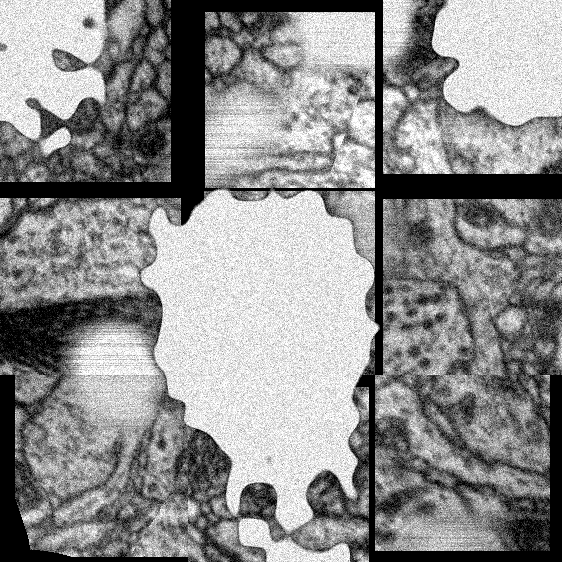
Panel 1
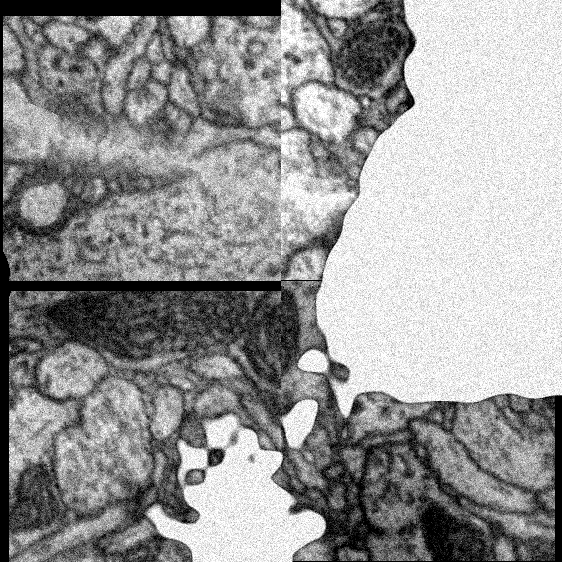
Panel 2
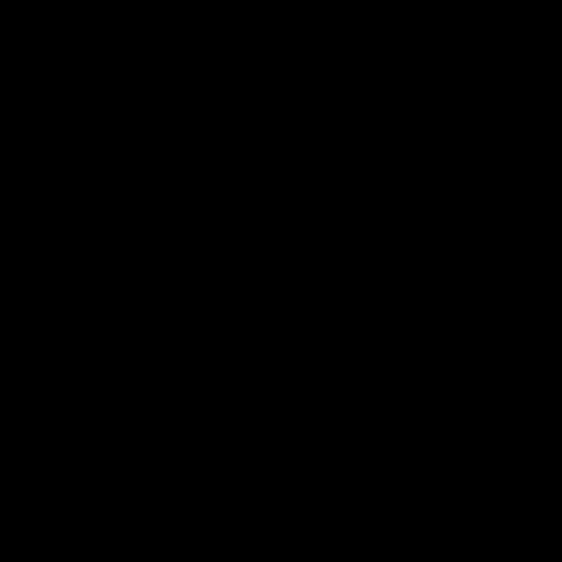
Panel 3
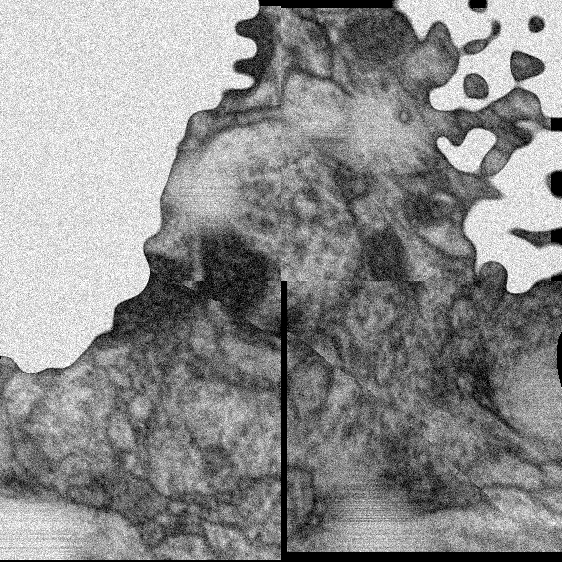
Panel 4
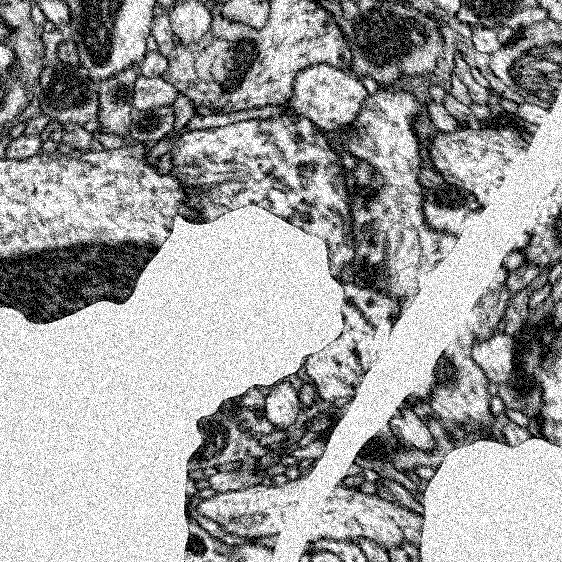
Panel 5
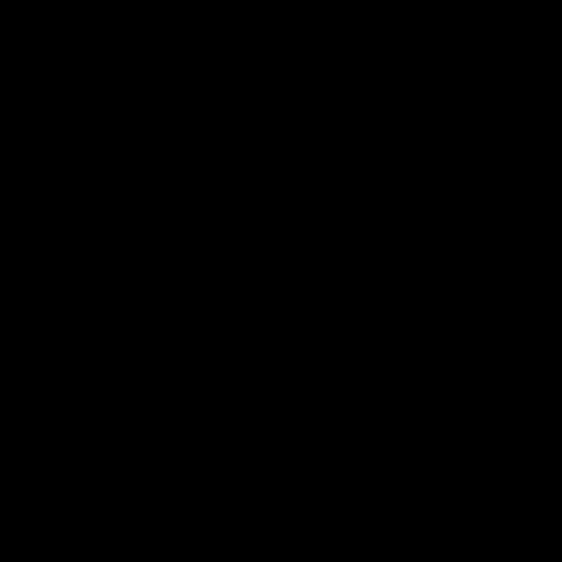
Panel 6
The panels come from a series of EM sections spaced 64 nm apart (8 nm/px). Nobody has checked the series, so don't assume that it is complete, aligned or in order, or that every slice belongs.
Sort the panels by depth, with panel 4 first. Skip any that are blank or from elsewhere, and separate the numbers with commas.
4, 5, 1, 2

